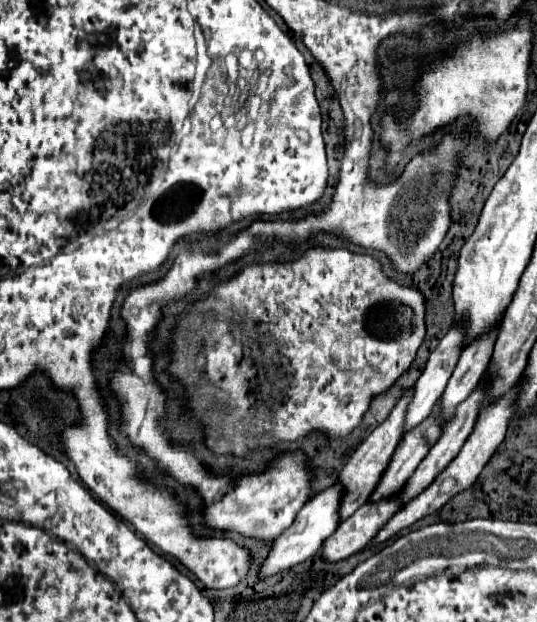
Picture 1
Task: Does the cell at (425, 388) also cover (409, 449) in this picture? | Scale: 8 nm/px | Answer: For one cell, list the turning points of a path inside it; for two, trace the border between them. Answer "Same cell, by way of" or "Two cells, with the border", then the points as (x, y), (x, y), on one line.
Two cells, with the border (404, 436), (422, 424), (428, 416), (431, 416), (434, 406), (441, 401)

